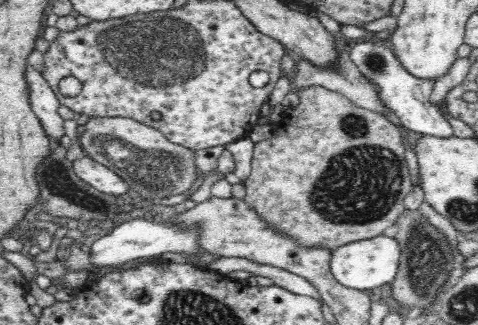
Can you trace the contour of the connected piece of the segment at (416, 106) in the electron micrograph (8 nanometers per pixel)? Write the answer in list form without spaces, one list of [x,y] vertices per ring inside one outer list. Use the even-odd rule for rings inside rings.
[[[380,40],[356,43],[348,54],[358,69],[382,89],[385,104],[389,106],[406,129],[435,138],[452,138],[454,136],[452,123],[442,116],[436,106],[430,104],[430,96],[432,96],[436,79],[412,76],[403,67],[400,60],[392,54],[392,50]]]

